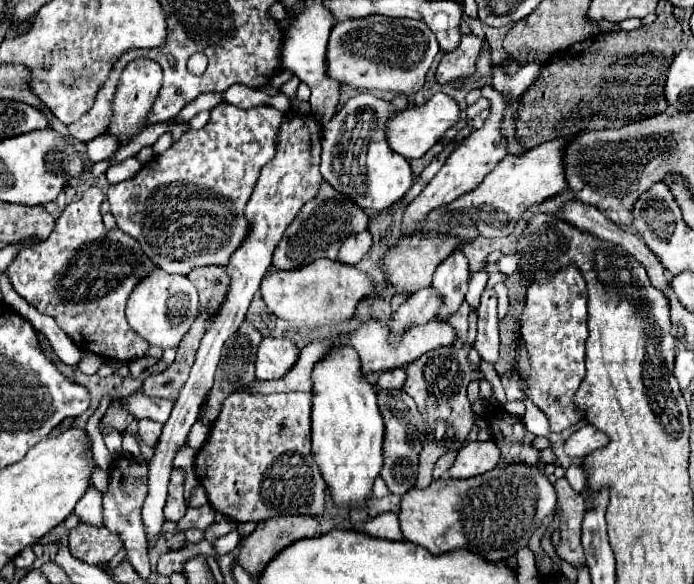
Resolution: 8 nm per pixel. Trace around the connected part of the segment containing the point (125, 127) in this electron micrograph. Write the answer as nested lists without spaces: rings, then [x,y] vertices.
[[[135,58],[135,62],[129,62],[125,66],[119,86],[117,86],[117,92],[115,92],[111,122],[109,122],[109,128],[105,130],[107,134],[113,134],[119,140],[119,148],[127,146],[133,136],[137,136],[141,130],[145,130],[147,116],[159,96],[161,80],[163,80],[161,66],[149,58]]]

